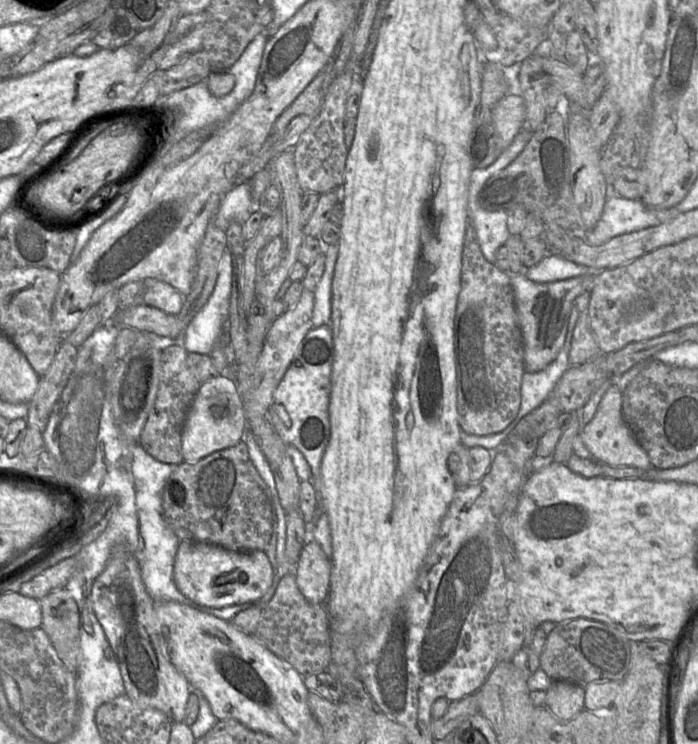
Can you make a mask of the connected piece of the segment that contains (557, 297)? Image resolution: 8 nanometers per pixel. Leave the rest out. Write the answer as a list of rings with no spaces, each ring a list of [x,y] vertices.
[[[596,272],[549,283],[536,283],[523,274],[508,274],[515,296],[518,324],[523,341],[524,372],[546,368],[558,355],[567,333],[570,310],[576,297],[590,292]]]

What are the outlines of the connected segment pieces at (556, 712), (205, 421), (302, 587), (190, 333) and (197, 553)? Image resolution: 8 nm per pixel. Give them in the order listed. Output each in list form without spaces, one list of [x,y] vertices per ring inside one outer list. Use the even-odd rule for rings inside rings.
[[[554,681],[546,691],[546,706],[560,722],[569,722],[585,709],[585,689],[572,682]]]
[[[217,376],[203,382],[188,410],[181,437],[185,462],[194,463],[222,449],[242,441],[246,429],[244,404],[237,383],[227,376]]]
[[[309,538],[295,567],[298,588],[311,603],[325,604],[327,599],[332,563],[320,544]]]
[[[226,249],[218,265],[212,294],[182,335],[182,345],[188,353],[210,355],[227,331],[232,273],[233,256]]]
[[[181,540],[174,561],[176,586],[195,603],[212,608],[250,603],[270,588],[274,570],[264,551],[233,551],[199,541]]]

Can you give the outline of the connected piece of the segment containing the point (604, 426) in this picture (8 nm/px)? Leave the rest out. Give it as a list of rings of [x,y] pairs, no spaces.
[[[611,384],[604,393],[593,419],[581,427],[579,434],[591,457],[599,463],[649,470],[652,467],[649,457],[623,418],[622,398],[623,393],[615,384]]]

